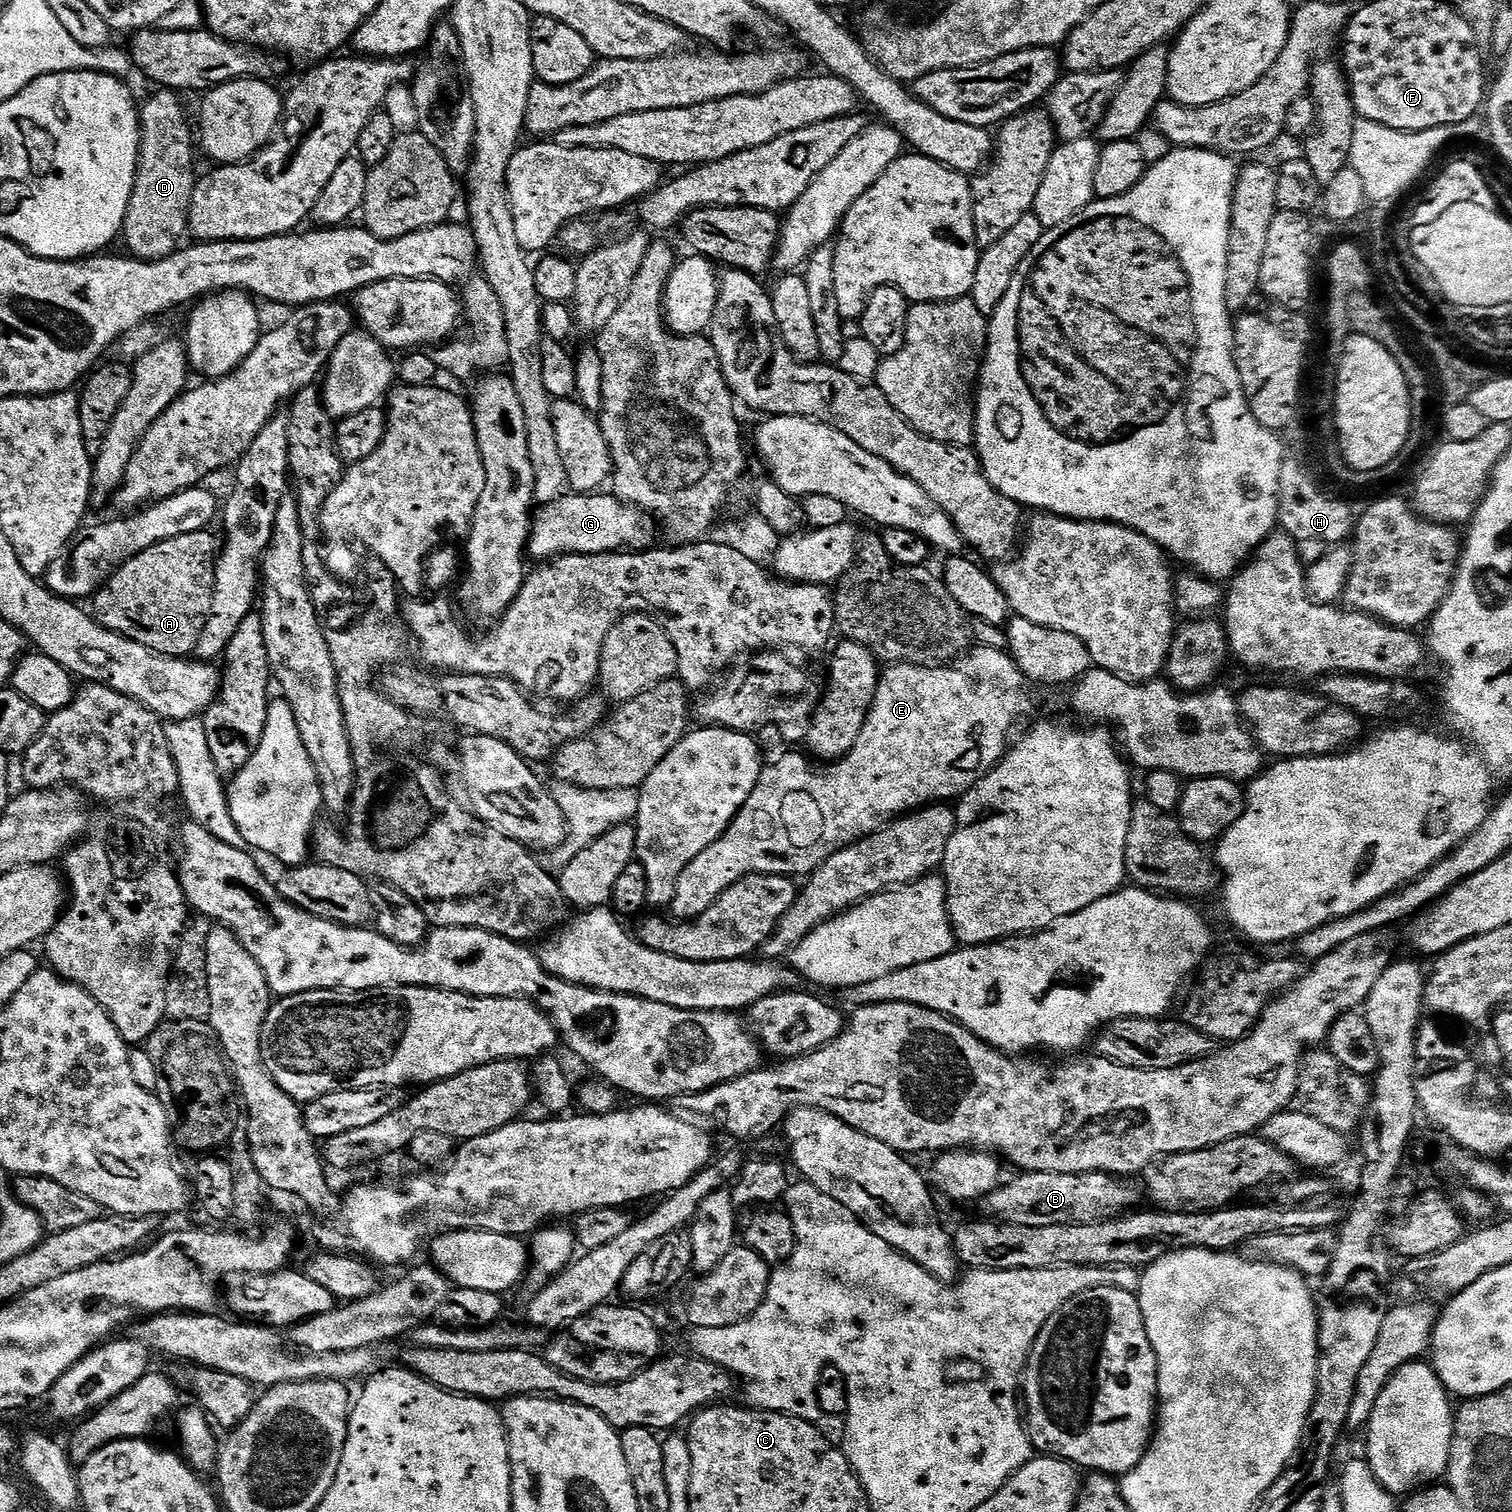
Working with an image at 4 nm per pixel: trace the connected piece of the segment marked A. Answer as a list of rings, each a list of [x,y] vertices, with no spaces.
[[[208,530],[194,534],[178,534],[178,538],[158,542],[142,550],[134,558],[130,558],[125,564],[121,564],[104,581],[104,587],[91,597],[91,615],[110,631],[130,638],[152,652],[163,656],[191,657],[198,646],[198,638],[206,626],[206,618],[210,614],[210,602],[214,594],[218,540],[217,537],[215,540],[212,534]]]

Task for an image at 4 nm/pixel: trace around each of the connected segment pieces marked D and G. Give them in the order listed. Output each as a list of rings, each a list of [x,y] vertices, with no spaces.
[[[156,90],[156,93],[149,98],[148,101],[139,105],[140,110],[140,166],[136,169],[136,185],[132,191],[130,198],[130,206],[126,210],[126,218],[124,219],[124,226],[122,229],[122,241],[129,248],[127,251],[131,253],[135,259],[155,262],[158,260],[165,260],[167,256],[171,256],[173,252],[181,247],[182,241],[180,239],[186,236],[188,232],[188,215],[190,214],[190,202],[194,198],[194,186],[198,179],[198,171],[196,172],[196,160],[192,155],[198,152],[197,145],[194,143],[194,128],[188,125],[188,112],[184,109],[181,93],[173,92],[171,90]]]
[[[565,494],[553,504],[545,504],[535,513],[532,534],[528,537],[527,555],[536,562],[558,556],[589,556],[599,552],[647,550],[657,543],[657,521],[646,512],[631,507],[615,495]]]

